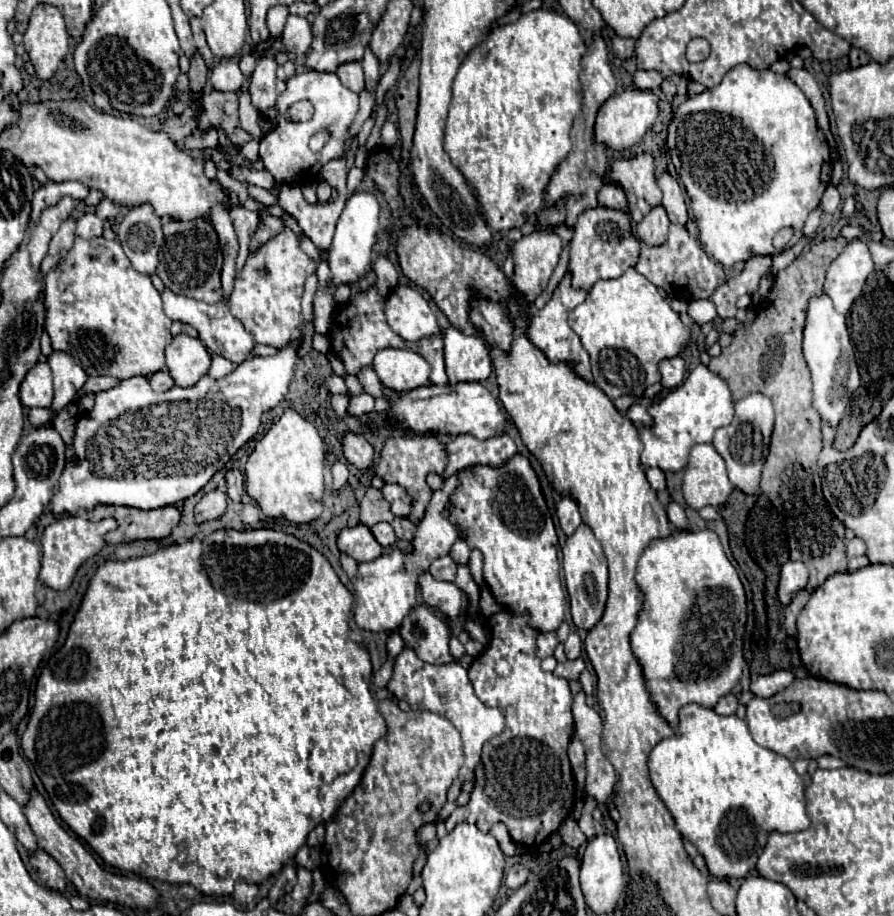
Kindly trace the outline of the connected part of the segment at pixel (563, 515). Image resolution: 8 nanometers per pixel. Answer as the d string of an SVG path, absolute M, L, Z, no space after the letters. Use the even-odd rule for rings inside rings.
M563 498L557 504L557 518L559 518L559 526L565 532L565 536L571 536L581 526L581 516L579 516L575 500Z

